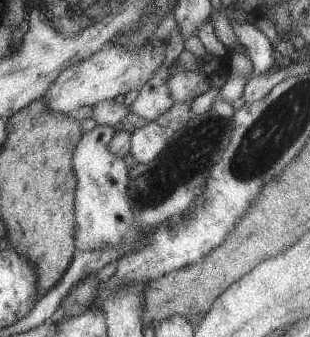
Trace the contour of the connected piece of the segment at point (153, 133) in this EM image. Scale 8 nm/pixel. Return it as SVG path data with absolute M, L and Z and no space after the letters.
M150 121L146 126L134 129L131 132L131 147L129 154L135 163L147 163L158 156L166 146L169 138L167 130L158 123Z

